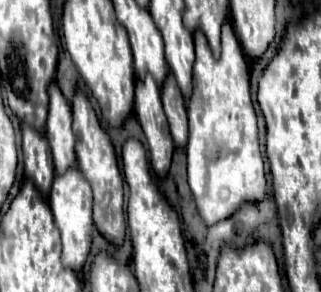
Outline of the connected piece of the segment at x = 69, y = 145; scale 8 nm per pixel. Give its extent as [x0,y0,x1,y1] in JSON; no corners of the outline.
[46,82,76,174]

